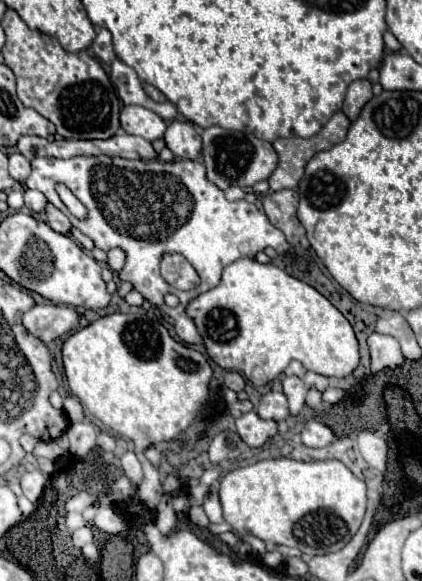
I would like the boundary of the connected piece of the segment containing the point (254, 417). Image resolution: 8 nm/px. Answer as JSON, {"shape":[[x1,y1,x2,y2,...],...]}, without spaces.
{"shape":[[249,411,235,419,237,433,239,437,249,445,249,447,261,447,269,437,277,433,277,423,275,421,265,421,261,419,255,411]]}

